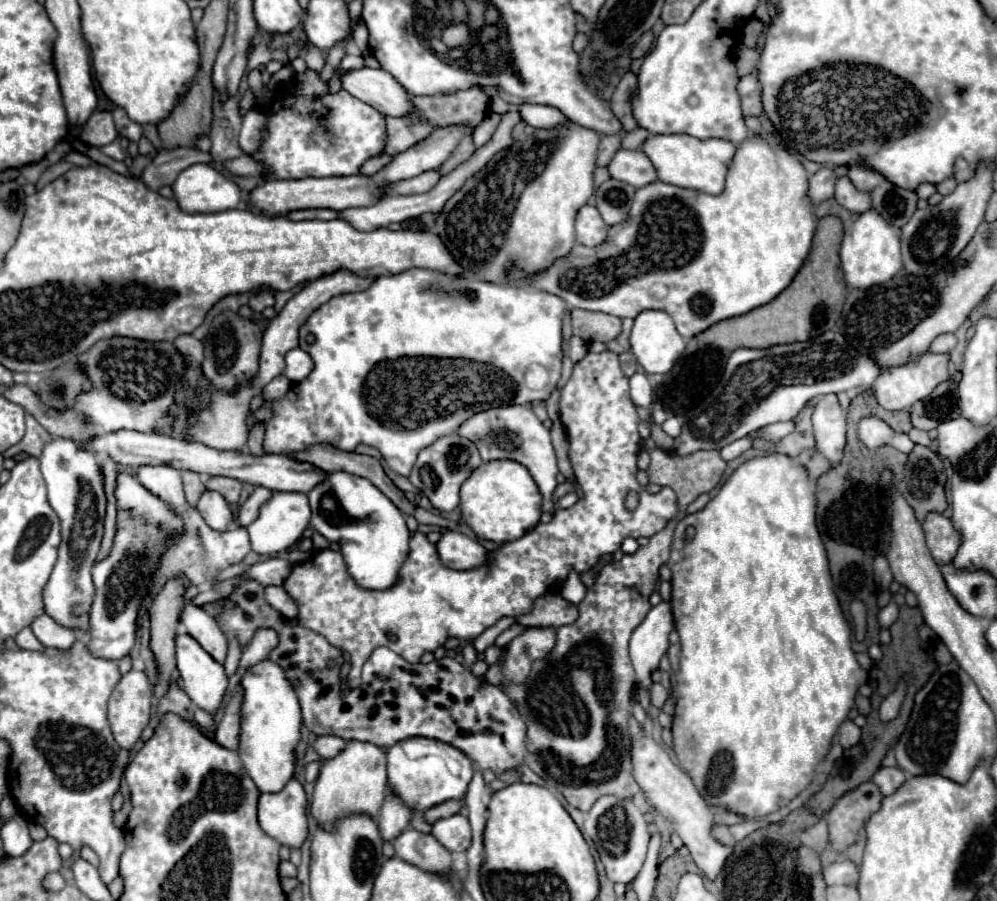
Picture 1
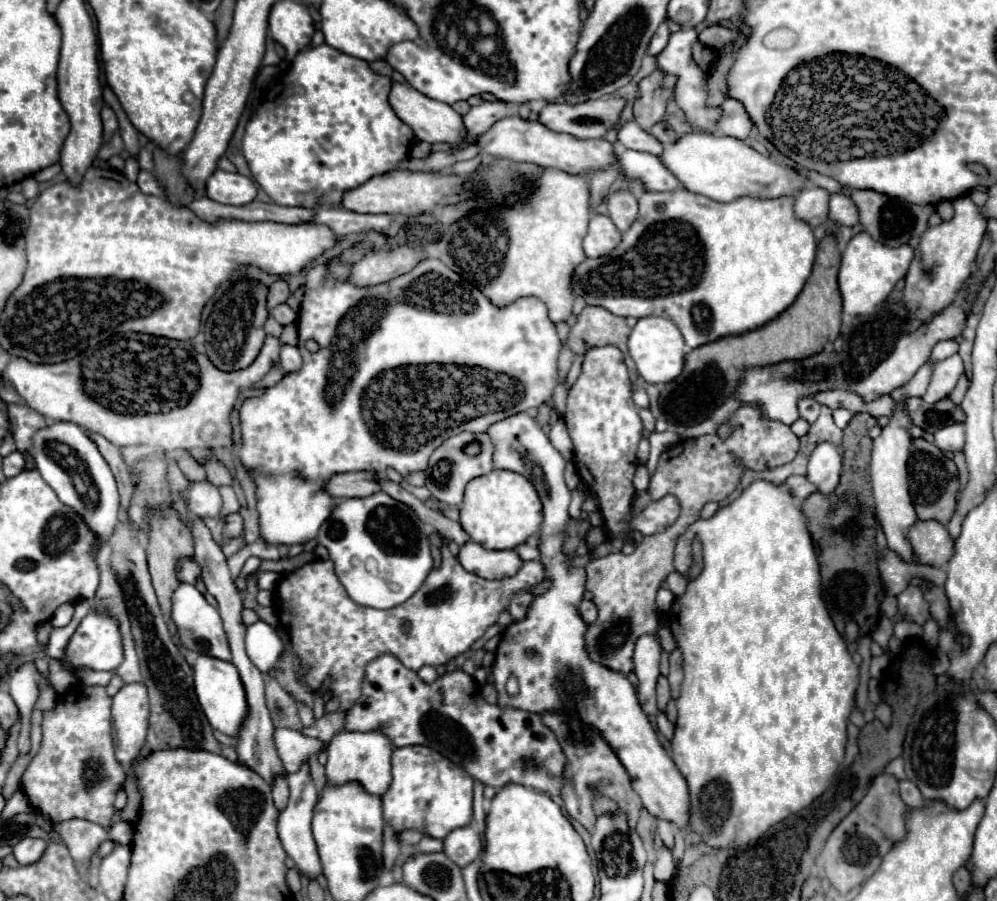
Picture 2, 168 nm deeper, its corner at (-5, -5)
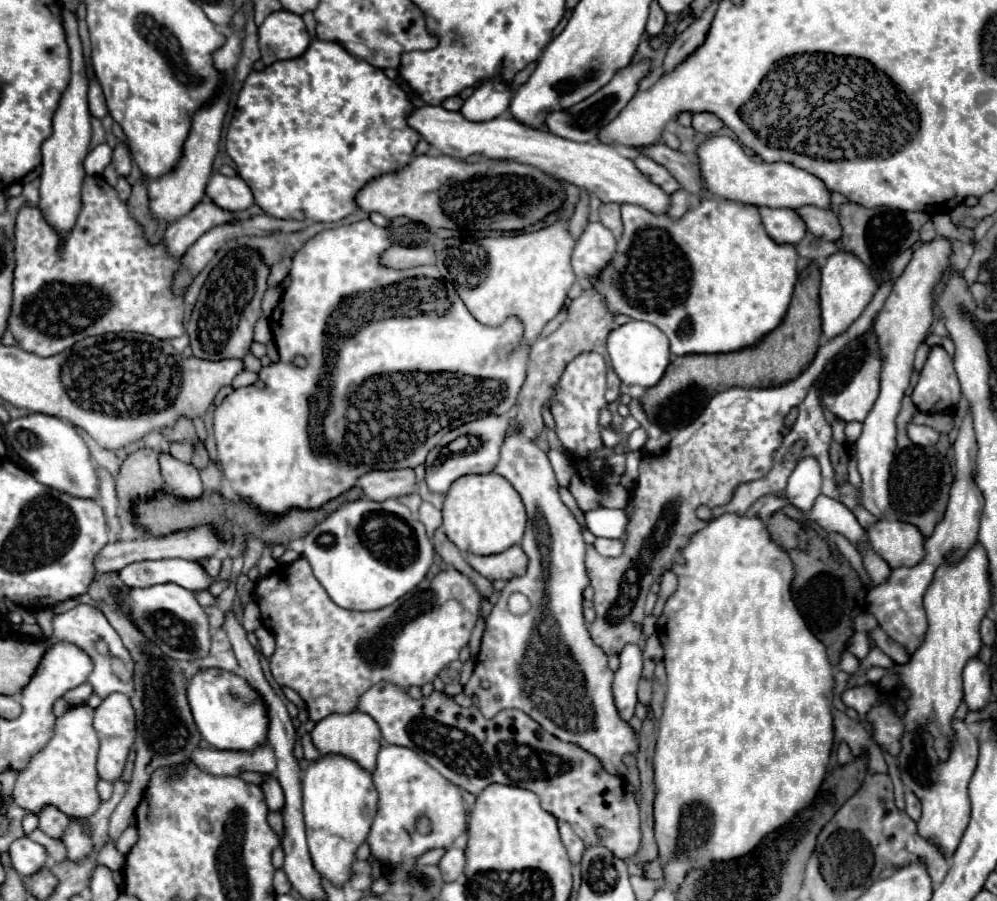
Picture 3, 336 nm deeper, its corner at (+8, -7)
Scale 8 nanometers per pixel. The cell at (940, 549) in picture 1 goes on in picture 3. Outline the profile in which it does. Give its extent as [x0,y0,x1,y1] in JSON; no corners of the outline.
[865,520,925,568]

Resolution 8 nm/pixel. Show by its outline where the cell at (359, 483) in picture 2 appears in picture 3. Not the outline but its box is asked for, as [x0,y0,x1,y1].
[357,468,415,500]

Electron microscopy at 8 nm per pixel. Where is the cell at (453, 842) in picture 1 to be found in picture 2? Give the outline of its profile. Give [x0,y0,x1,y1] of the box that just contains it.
[442,826,482,868]

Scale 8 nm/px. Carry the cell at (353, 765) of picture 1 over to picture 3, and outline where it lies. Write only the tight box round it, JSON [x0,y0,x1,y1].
[311,710,381,770]

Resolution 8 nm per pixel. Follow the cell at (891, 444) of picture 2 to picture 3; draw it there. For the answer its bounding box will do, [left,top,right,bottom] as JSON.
[855,238,951,518]

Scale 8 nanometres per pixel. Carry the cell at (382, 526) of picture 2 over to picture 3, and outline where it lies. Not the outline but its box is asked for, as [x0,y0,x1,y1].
[303,498,435,610]

